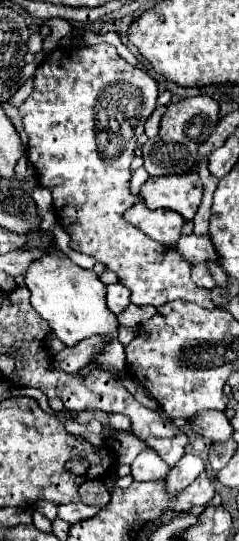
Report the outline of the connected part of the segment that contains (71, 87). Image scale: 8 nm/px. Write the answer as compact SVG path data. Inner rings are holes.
M109 44L97 46L71 46L51 52L35 70L33 92L17 108L29 136L27 158L39 172L39 182L53 194L61 226L71 236L71 248L93 256L119 276L119 282L131 290L133 304L163 306L171 300L183 298L201 308L211 310L213 300L207 288L191 282L191 264L179 258L173 248L147 238L123 220L123 212L135 204L129 190L129 164L133 162L137 138L143 134L145 120L157 108L157 82L145 72L123 60Z

